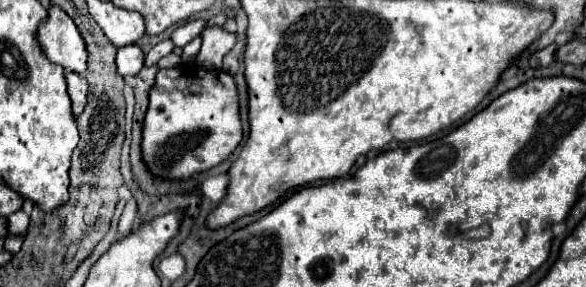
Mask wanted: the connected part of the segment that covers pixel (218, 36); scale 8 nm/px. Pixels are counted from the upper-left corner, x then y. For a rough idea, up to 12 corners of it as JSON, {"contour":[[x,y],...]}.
{"contour":[[222,27],[202,31],[196,63],[222,69],[236,35]]}

